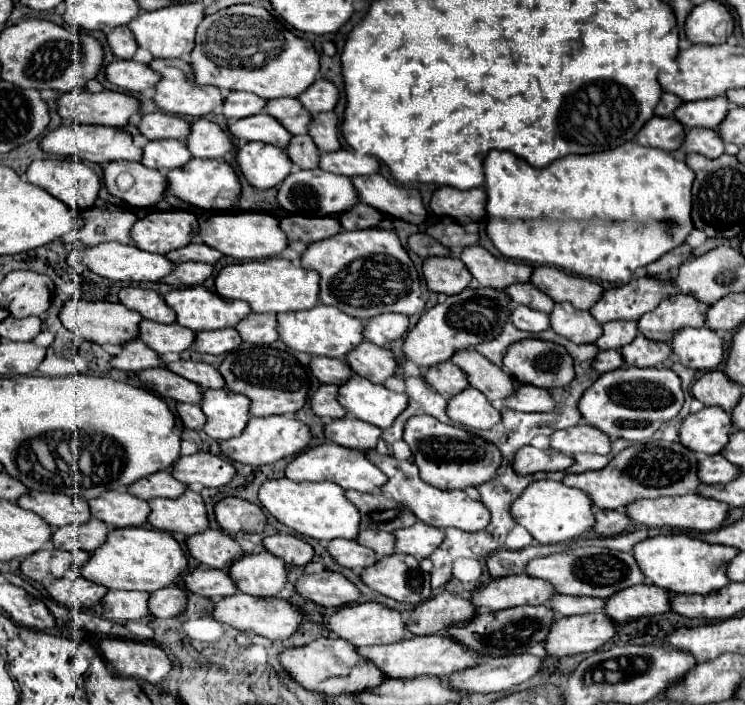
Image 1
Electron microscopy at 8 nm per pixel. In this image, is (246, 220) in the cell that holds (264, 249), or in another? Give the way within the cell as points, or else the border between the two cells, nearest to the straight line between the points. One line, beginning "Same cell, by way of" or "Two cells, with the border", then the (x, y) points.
Same cell, by way of (269, 246)

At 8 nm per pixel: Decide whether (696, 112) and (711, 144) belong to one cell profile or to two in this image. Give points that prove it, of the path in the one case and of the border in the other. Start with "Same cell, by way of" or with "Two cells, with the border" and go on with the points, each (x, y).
Two cells, with the border (685, 130), (691, 128), (706, 128), (711, 130), (718, 129)

